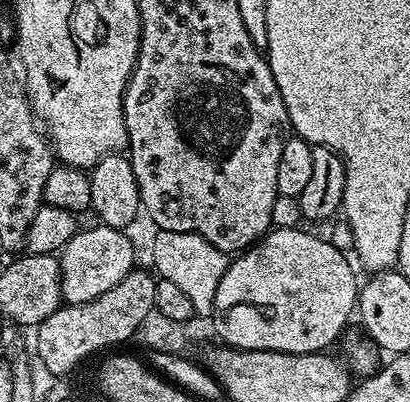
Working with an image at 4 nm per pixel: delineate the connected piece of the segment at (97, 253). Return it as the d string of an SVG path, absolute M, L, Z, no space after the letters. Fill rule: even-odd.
M95 225L77 230L74 237L58 253L60 261L60 273L64 280L65 304L89 303L94 297L102 297L106 289L114 289L122 277L126 277L134 270L132 263L136 259L136 251L132 243L127 239L125 232L119 227L106 227Z

